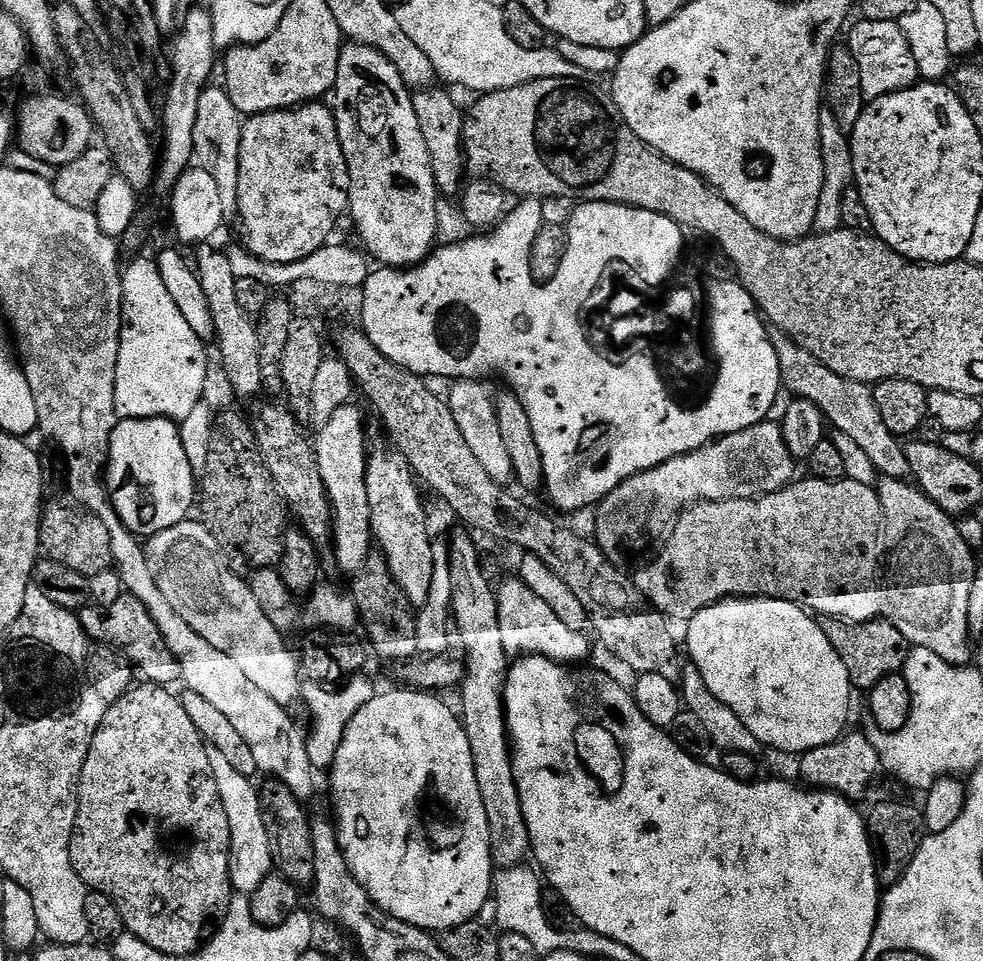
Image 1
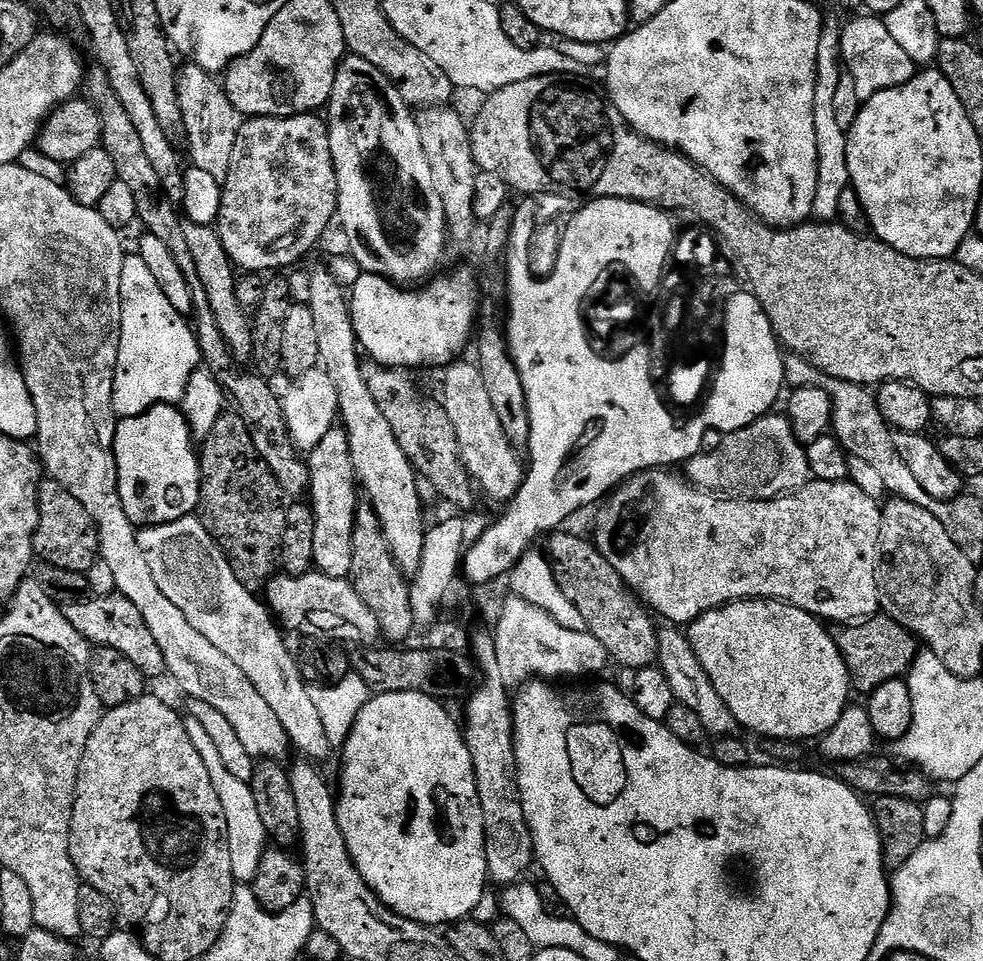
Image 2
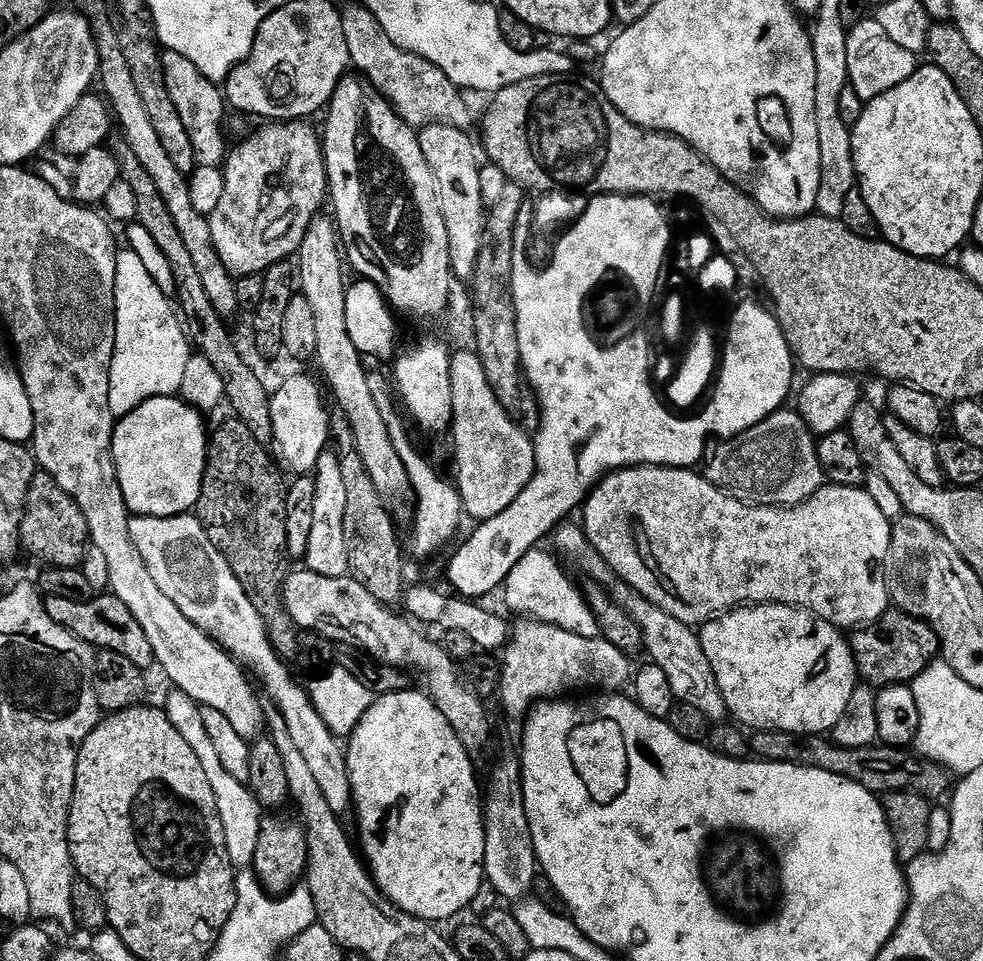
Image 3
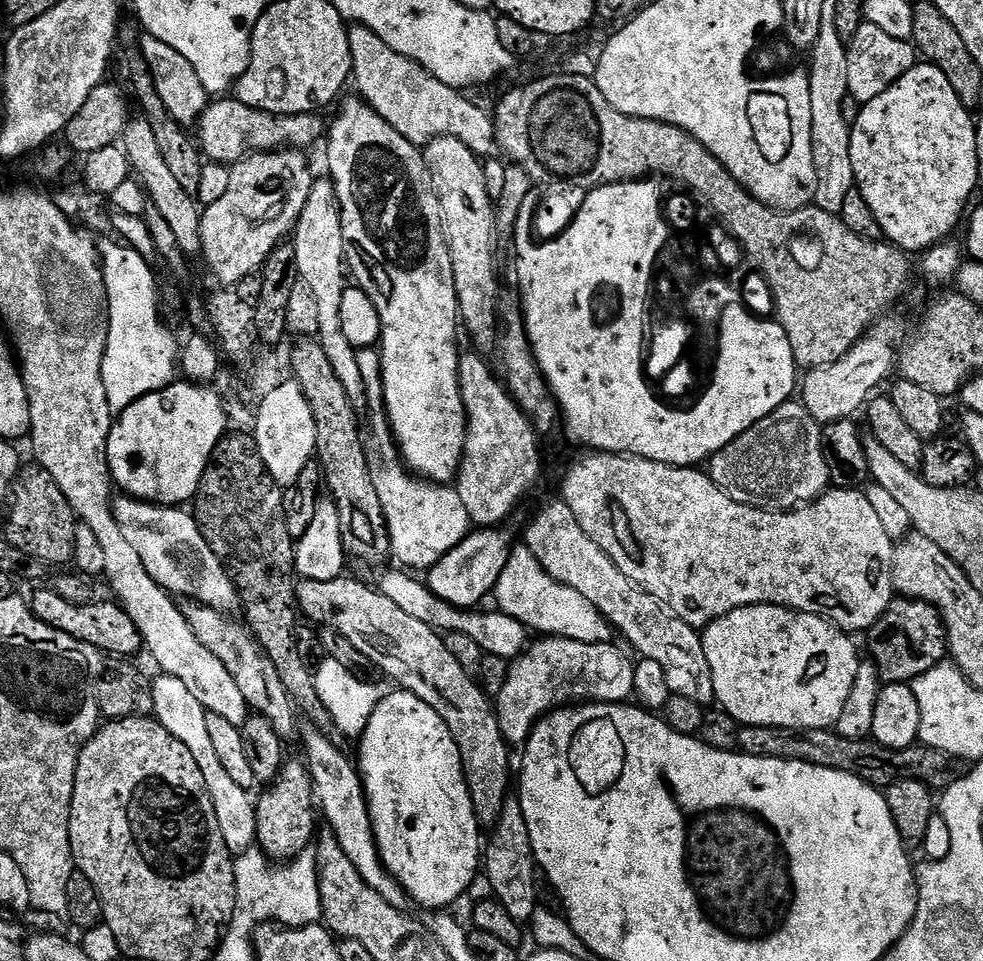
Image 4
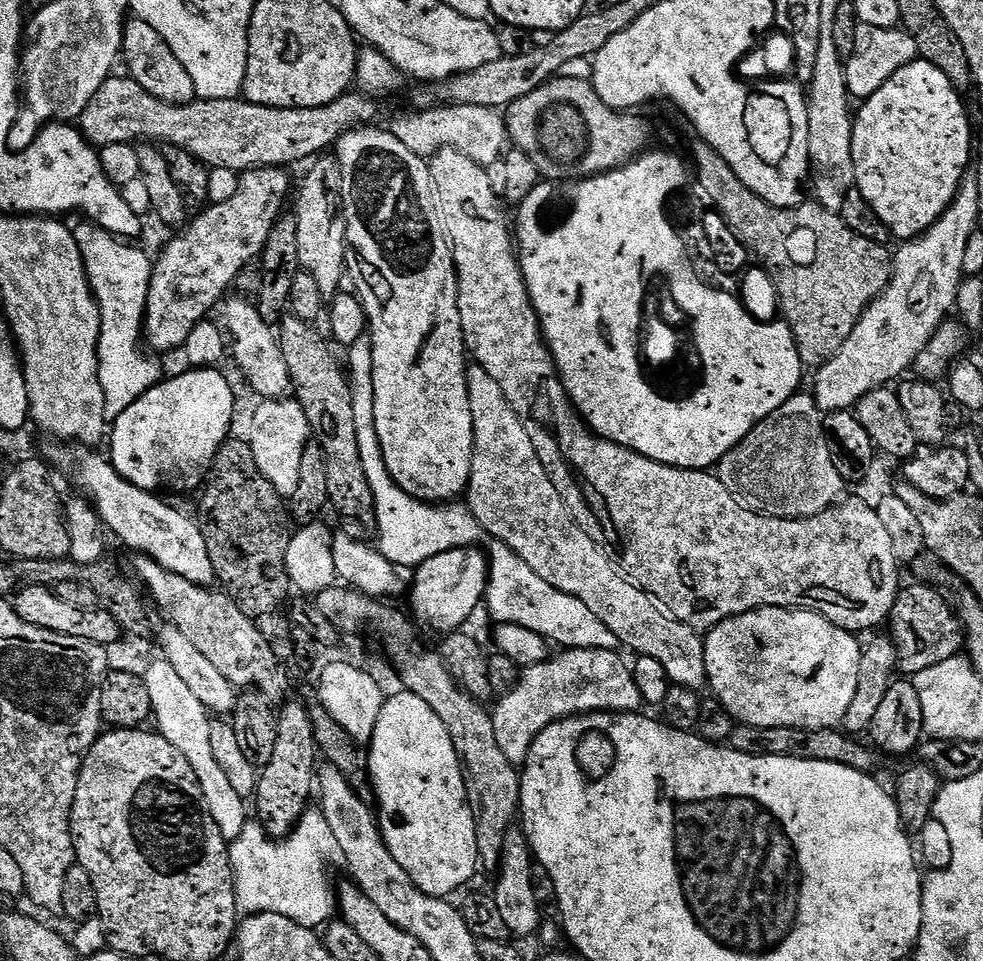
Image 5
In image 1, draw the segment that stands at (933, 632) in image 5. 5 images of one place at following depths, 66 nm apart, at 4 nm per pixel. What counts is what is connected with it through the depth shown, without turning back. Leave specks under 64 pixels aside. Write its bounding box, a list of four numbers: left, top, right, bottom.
[818,616,910,690]

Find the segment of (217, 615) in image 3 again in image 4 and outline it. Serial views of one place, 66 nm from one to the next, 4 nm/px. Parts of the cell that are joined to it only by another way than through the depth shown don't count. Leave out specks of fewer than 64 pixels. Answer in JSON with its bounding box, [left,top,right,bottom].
[112,494,410,910]

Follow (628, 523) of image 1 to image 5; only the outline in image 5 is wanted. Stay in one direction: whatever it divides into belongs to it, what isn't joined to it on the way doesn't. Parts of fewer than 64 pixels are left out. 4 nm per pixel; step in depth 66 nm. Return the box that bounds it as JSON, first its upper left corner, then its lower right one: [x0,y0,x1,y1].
[718,394,846,520]

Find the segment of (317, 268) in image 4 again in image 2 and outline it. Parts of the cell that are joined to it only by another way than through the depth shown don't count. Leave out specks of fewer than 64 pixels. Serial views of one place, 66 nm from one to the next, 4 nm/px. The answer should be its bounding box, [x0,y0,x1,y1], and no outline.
[306,271,426,577]

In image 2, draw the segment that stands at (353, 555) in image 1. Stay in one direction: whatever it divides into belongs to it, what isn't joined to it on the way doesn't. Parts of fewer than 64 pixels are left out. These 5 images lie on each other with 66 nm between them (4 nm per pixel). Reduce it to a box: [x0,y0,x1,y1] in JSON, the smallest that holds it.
[307,426,358,579]

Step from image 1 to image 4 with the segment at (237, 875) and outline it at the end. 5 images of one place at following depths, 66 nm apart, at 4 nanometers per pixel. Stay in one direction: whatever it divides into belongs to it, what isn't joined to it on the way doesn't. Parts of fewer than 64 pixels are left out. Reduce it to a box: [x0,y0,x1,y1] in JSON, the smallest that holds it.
[152,674,256,854]

